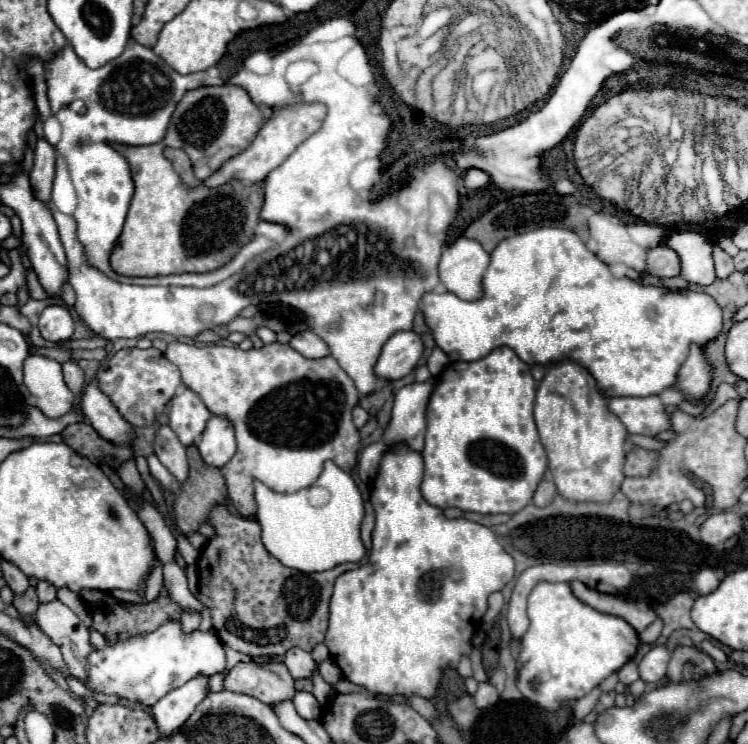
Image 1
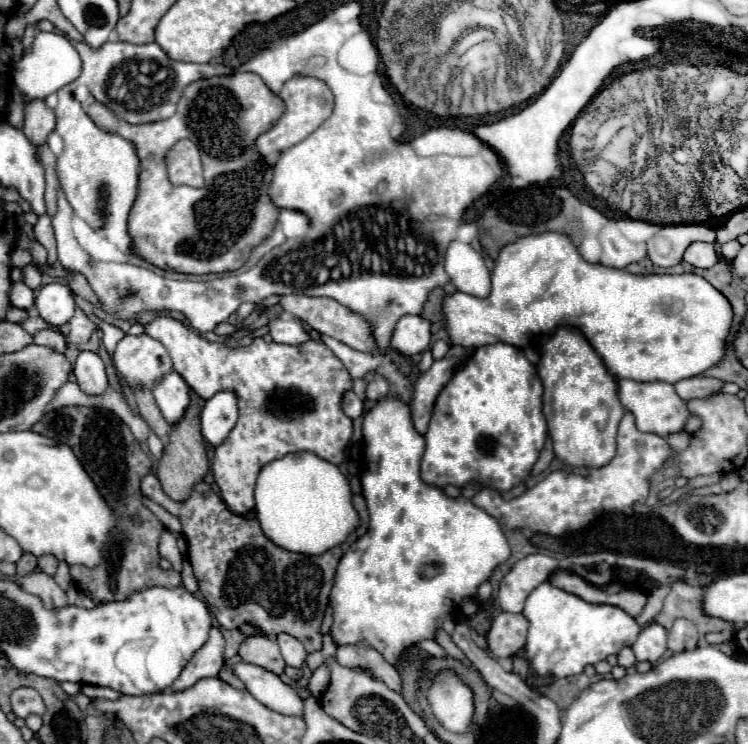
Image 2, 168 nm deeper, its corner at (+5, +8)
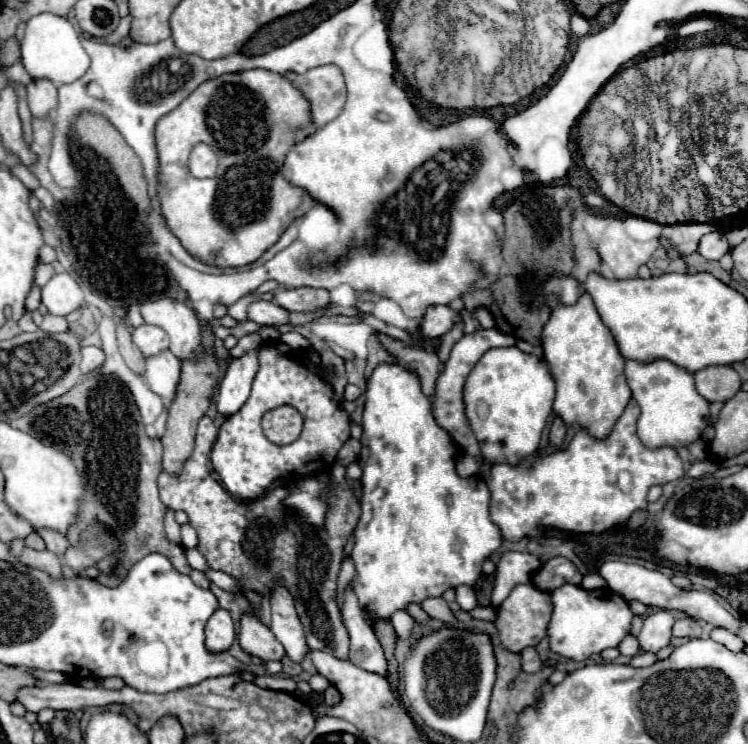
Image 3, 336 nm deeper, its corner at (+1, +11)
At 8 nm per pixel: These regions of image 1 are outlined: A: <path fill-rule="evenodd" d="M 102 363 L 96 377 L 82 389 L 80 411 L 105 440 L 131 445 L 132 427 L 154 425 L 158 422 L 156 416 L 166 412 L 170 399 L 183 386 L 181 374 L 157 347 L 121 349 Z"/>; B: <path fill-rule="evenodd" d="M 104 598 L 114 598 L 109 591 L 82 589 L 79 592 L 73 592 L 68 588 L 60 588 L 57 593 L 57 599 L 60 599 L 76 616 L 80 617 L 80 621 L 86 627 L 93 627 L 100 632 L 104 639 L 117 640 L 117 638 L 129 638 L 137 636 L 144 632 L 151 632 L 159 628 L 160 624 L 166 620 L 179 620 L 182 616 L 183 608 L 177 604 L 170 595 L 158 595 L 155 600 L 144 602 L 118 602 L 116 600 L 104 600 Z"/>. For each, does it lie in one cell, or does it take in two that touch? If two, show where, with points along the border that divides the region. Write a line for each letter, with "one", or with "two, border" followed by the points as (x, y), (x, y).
A: two, border (96, 377), (99, 388), (107, 395), (111, 403), (131, 427)
B: two, border (80, 593), (79, 596), (92, 618), (92, 626)

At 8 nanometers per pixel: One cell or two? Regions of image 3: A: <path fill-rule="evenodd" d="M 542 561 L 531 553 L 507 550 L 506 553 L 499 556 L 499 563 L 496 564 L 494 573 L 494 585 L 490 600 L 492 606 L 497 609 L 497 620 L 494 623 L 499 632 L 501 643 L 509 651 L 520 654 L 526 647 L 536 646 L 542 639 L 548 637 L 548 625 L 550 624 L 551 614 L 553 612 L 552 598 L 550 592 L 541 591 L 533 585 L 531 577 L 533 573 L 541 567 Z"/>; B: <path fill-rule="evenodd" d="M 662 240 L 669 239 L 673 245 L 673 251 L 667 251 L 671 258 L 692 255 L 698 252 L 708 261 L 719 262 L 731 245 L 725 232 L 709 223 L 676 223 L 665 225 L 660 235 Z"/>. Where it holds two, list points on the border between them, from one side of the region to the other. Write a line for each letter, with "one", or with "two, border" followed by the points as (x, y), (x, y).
A: two, border (530, 582), (519, 583), (495, 607)
B: two, border (718, 231), (712, 230), (708, 232), (699, 241), (698, 251)

